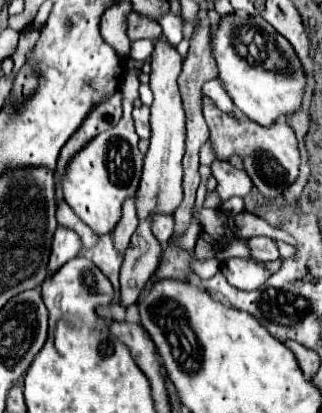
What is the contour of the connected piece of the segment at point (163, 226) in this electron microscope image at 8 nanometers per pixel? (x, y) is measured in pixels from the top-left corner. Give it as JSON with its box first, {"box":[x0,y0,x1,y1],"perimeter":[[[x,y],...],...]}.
{"box":[152,214,174,244],"perimeter":[[[160,214],[160,216],[154,218],[154,222],[152,222],[152,232],[154,232],[154,236],[156,236],[162,244],[168,242],[172,230],[174,230],[174,220],[172,220],[172,216],[162,216],[162,214]]]}

